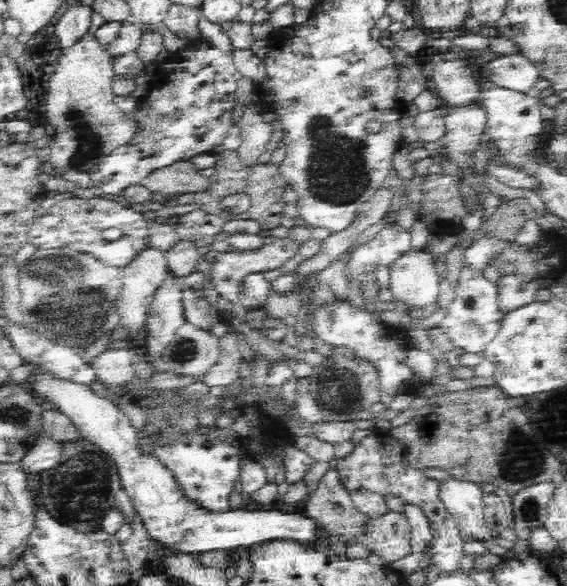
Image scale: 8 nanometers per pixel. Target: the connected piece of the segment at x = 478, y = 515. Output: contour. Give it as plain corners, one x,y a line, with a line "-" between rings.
452,476
439,483
439,498
447,511
457,518
464,532
482,543
493,542
498,537
495,531
488,529
484,521
484,494
477,483
457,480

